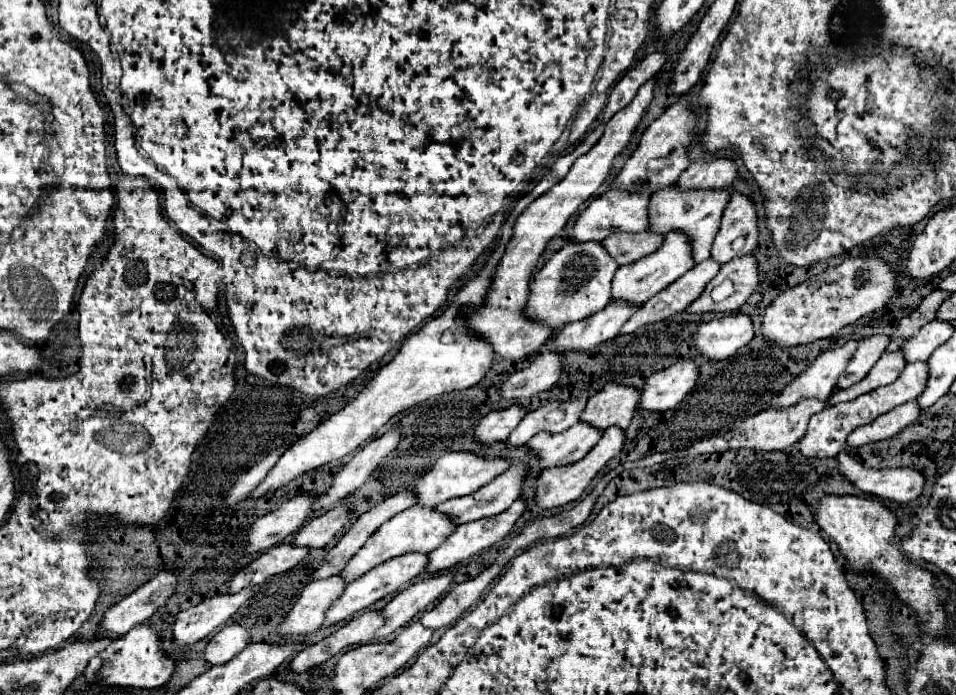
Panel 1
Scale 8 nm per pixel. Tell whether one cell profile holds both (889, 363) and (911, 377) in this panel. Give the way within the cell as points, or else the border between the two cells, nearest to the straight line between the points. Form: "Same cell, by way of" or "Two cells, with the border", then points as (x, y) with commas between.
Two cells, with the border (828, 406), (852, 401), (879, 387), (891, 385), (891, 383), (894, 383), (899, 378), (899, 375), (901, 375), (903, 369), (908, 364)

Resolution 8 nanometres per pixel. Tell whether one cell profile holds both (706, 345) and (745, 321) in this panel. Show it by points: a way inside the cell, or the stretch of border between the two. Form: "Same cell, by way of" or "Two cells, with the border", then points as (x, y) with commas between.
Same cell, by way of (707, 334)

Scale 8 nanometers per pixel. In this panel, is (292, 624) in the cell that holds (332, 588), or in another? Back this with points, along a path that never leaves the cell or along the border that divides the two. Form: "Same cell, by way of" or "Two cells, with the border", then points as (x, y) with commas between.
Same cell, by way of (314, 613)

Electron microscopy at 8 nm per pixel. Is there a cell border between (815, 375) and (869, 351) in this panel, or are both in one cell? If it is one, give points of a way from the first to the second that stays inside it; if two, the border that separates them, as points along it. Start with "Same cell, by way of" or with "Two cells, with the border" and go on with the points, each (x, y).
Two cells, with the border (837, 386), (839, 377), (848, 367), (852, 356), (857, 352), (864, 339)

